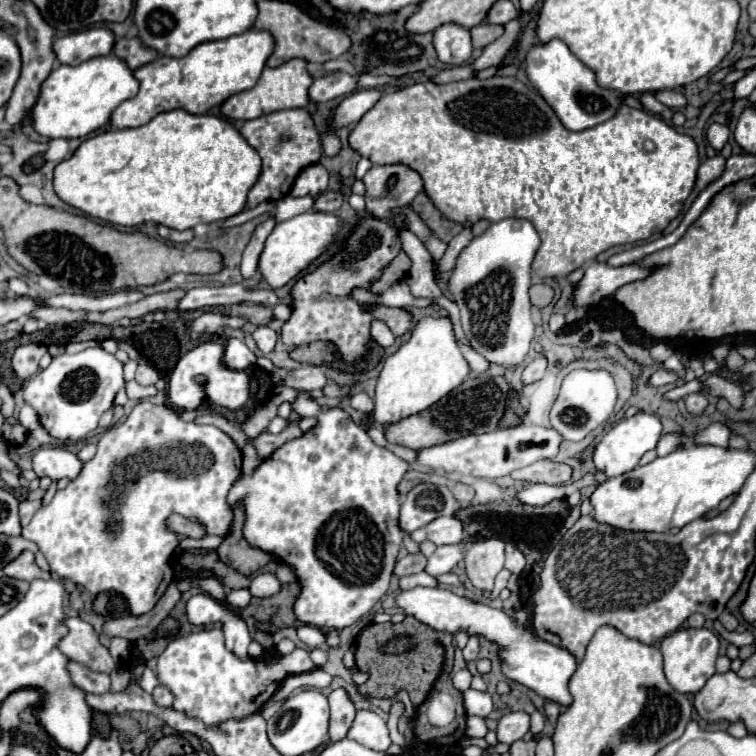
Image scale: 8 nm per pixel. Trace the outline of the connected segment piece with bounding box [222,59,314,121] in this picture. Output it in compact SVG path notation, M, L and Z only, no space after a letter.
M292 59L286 61L284 65L272 69L266 67L258 79L258 83L242 93L232 95L230 99L226 99L222 103L222 115L232 119L232 121L248 121L248 119L256 119L260 115L266 113L274 113L280 109L298 109L298 107L306 107L310 103L308 97L308 89L312 85L312 75L306 69L306 61L304 59Z

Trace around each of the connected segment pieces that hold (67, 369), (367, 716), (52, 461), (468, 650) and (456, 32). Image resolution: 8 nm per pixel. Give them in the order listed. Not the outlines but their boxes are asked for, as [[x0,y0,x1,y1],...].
[[22,347,124,441],[348,709,392,753],[32,447,82,479],[462,637,480,661],[434,23,472,65]]

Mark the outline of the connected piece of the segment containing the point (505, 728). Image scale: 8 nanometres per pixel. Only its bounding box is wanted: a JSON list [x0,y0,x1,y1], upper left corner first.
[496,711,530,745]

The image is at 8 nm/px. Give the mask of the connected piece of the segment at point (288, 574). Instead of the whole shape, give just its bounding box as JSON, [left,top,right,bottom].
[276,563,296,583]

